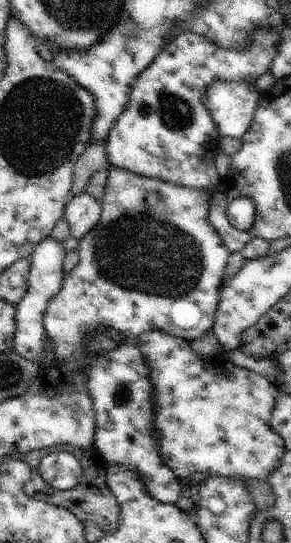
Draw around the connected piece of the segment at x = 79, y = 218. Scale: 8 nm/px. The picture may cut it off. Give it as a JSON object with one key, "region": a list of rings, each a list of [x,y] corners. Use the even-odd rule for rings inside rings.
{"region":[[[87,192],[77,194],[71,198],[65,207],[65,220],[69,224],[70,238],[81,242],[87,232],[91,232],[101,216],[101,205]]]}

